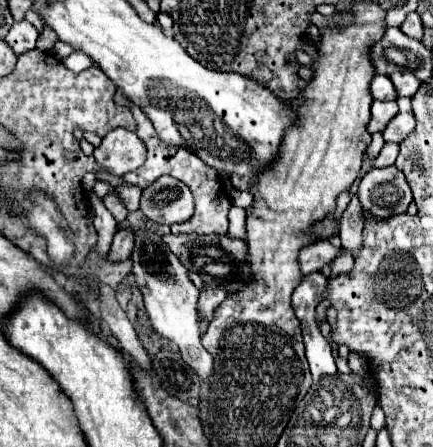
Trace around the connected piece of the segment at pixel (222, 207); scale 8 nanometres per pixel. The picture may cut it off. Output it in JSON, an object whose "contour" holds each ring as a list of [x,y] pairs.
{"contour":[[[121,92],[115,94],[115,102],[119,104],[127,104],[137,120],[137,136],[139,140],[145,144],[147,148],[147,160],[141,168],[137,168],[135,172],[129,172],[123,176],[123,180],[127,184],[135,184],[139,188],[147,188],[149,184],[153,184],[161,174],[171,174],[177,180],[181,180],[183,184],[189,186],[189,190],[193,192],[195,198],[195,212],[193,216],[183,222],[183,224],[173,224],[171,232],[175,234],[227,234],[227,212],[231,208],[231,202],[223,190],[221,178],[217,170],[211,170],[211,166],[203,164],[203,160],[197,154],[191,154],[191,150],[183,150],[183,148],[175,148],[175,146],[167,146],[165,142],[161,142],[161,138],[157,138],[155,128],[151,126],[151,120],[143,114],[143,110],[139,110],[139,106],[135,106],[129,98],[125,98]]]}

